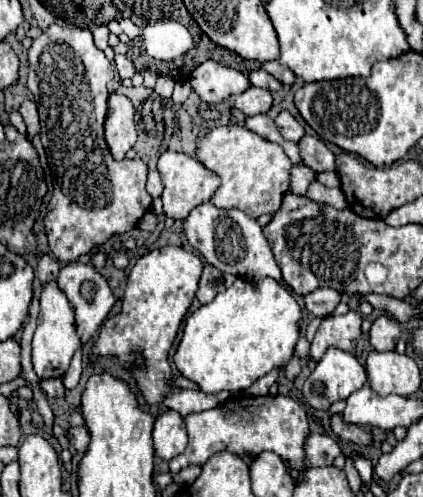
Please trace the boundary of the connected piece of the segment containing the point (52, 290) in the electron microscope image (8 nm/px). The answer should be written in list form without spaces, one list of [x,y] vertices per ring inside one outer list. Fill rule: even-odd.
[[[48,281],[40,295],[40,315],[38,315],[38,327],[32,339],[32,363],[34,371],[40,379],[50,377],[64,377],[70,359],[74,357],[76,349],[80,347],[80,337],[76,333],[74,323],[74,311],[70,311],[70,303],[66,295],[60,291],[56,281]]]

